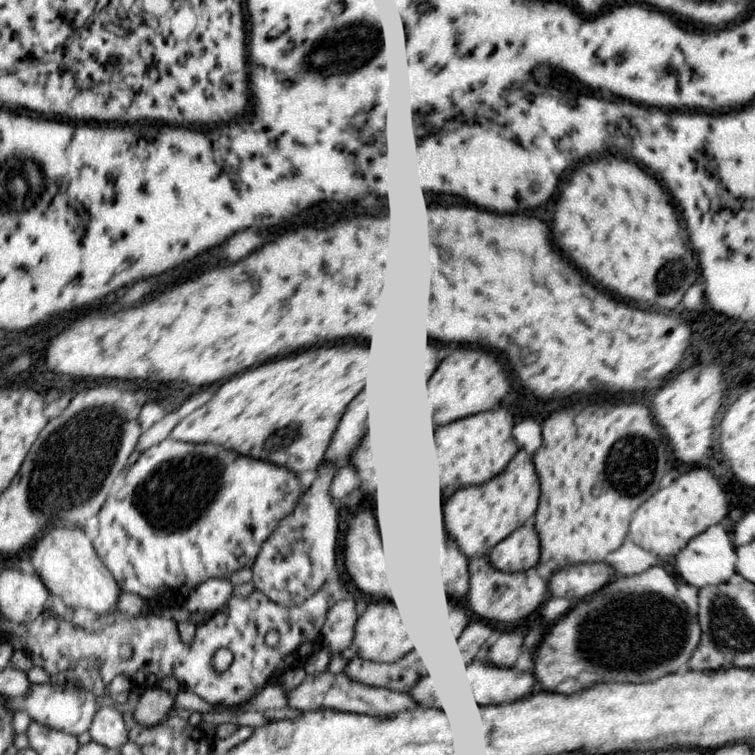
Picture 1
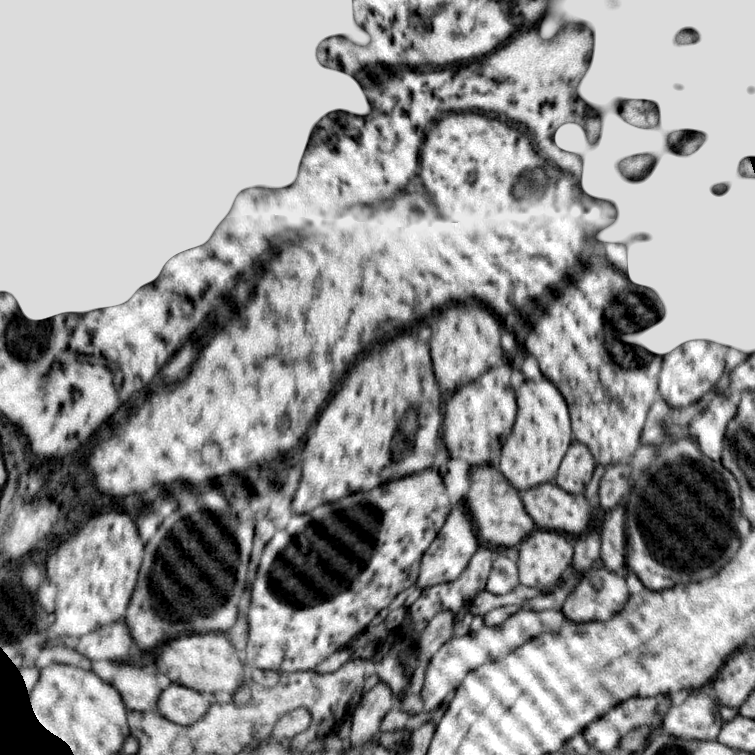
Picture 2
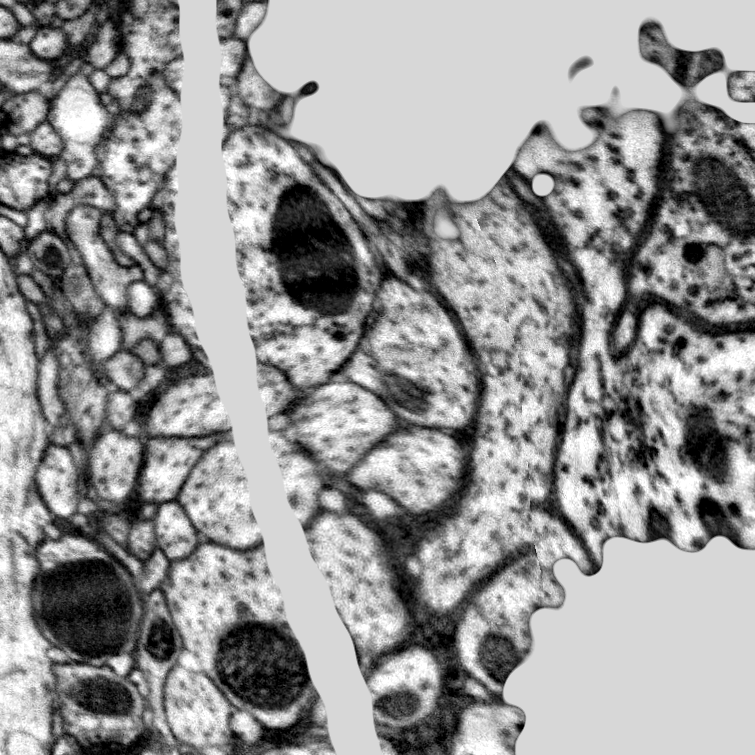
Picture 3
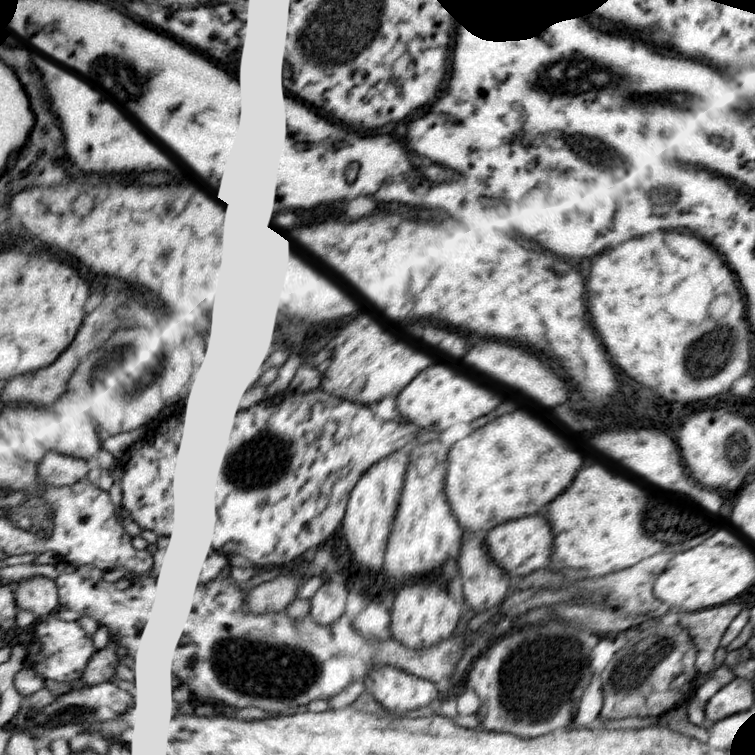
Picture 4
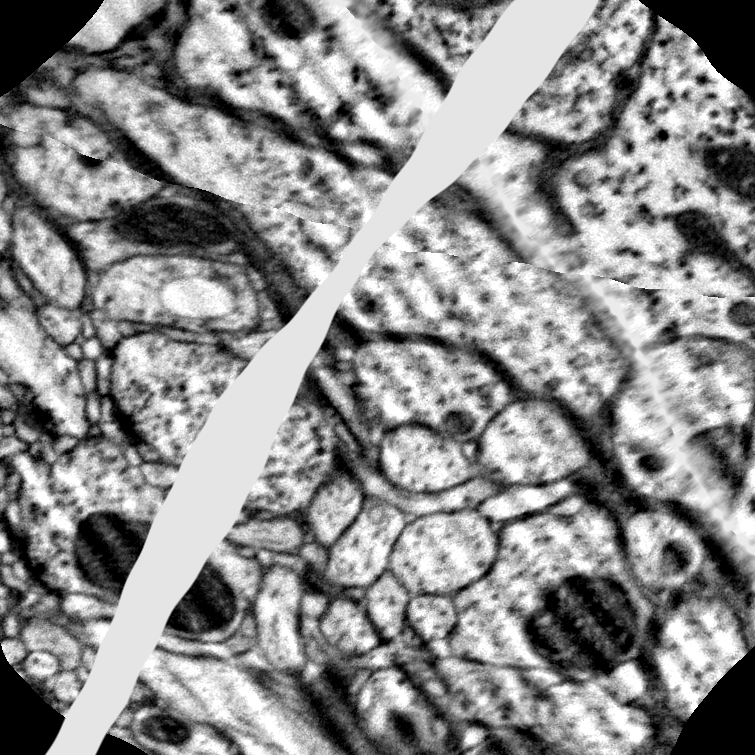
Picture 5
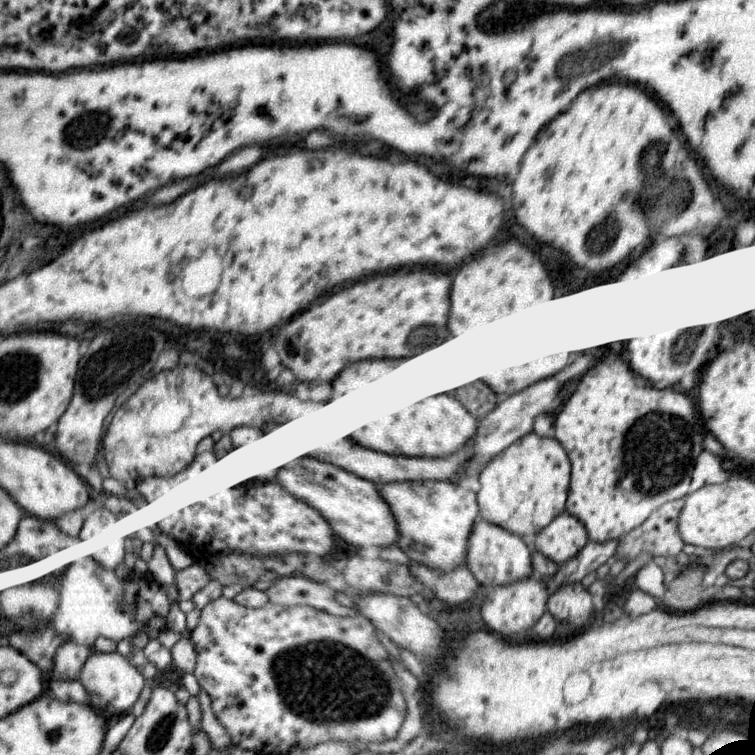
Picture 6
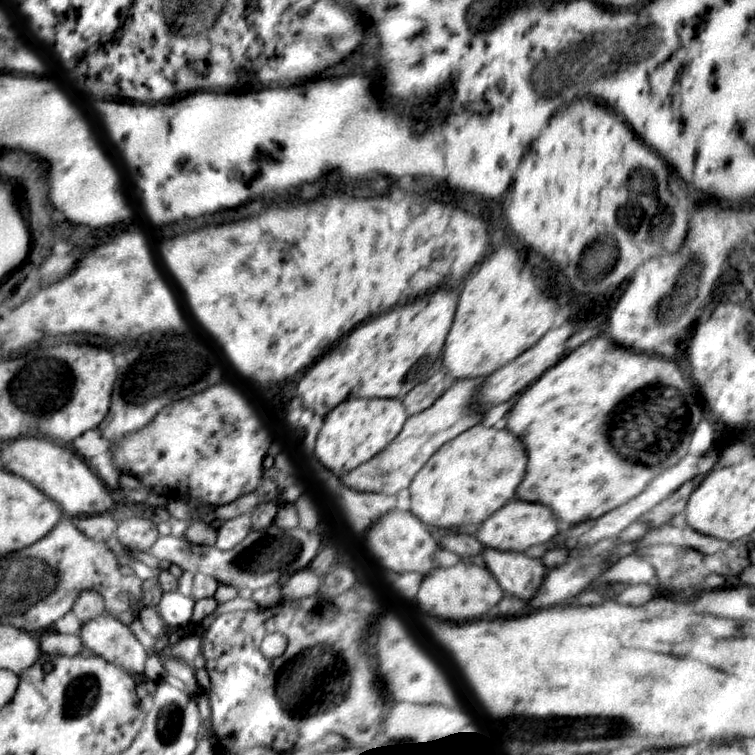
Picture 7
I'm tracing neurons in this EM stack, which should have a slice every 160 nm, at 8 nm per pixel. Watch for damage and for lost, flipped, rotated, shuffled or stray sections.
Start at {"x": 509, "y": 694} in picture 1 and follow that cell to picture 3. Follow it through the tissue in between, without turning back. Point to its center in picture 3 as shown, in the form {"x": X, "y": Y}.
{"x": 57, "y": 479}

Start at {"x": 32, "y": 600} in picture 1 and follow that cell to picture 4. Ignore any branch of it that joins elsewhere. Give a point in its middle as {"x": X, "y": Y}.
{"x": 59, "y": 471}

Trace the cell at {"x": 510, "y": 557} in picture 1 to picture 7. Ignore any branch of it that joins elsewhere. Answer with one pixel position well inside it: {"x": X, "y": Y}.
{"x": 521, "y": 525}

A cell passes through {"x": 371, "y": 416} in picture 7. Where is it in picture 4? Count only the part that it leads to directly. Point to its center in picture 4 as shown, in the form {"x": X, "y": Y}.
{"x": 450, "y": 390}

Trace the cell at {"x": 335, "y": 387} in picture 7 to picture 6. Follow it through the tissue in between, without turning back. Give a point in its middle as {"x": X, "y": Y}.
{"x": 395, "y": 317}

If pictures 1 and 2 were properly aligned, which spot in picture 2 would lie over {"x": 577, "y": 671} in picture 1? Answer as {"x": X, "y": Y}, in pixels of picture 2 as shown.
{"x": 666, "y": 574}

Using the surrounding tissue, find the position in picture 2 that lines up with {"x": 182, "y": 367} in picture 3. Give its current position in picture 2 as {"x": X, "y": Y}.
{"x": 459, "y": 542}

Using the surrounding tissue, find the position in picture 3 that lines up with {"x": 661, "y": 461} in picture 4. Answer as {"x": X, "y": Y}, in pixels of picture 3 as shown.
{"x": 394, "y": 628}

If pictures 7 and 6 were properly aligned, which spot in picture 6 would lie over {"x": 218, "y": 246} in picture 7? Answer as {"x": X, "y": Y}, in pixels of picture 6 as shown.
{"x": 222, "y": 189}

